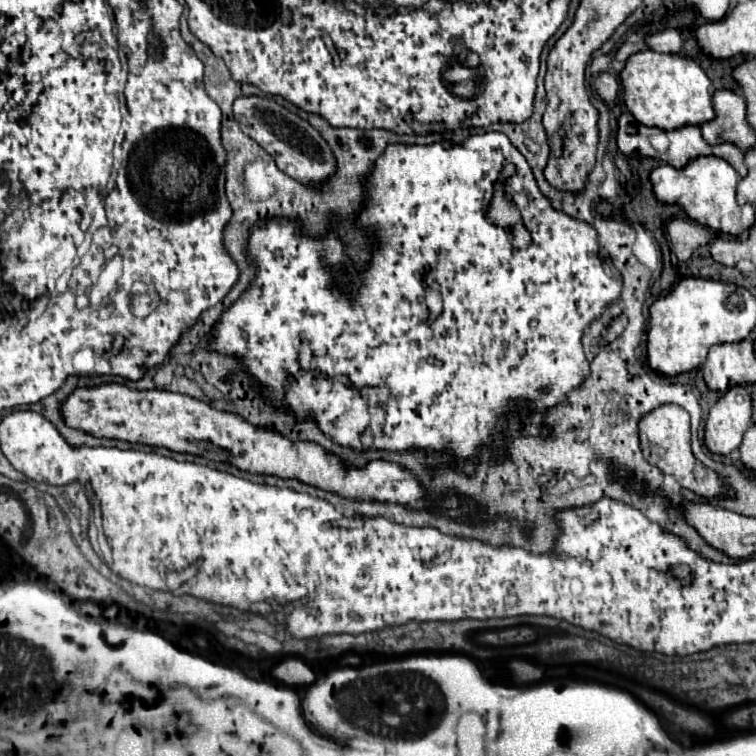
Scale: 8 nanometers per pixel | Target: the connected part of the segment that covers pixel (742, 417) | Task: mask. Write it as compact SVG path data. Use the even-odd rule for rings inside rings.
M731 387L709 411L705 445L713 453L731 453L751 427L751 397L745 387Z

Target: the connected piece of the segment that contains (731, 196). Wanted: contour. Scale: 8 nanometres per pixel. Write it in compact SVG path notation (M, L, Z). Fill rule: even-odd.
M715 155L695 157L691 163L687 163L681 169L675 169L671 165L659 165L651 171L649 179L653 183L653 193L655 193L657 201L681 205L693 221L697 221L717 233L721 231L721 233L741 235L755 221L753 205L751 203L739 205L735 201L735 187L739 181L737 171L725 159L719 159Z

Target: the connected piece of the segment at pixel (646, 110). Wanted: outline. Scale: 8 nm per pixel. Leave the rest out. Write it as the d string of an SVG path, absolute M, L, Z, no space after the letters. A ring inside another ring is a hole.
M653 49L633 53L621 71L623 101L637 123L673 131L685 125L703 125L715 117L711 105L711 79L689 57L665 55Z

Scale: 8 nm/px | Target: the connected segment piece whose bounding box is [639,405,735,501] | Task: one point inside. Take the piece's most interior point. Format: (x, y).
(665, 437)

